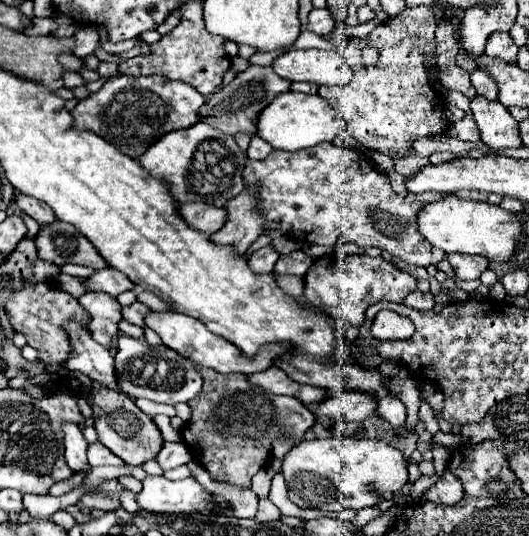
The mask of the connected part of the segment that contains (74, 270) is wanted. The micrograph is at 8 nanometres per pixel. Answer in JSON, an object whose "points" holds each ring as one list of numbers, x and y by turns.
{"points":[[67,263,60,267,60,272,76,277,90,277,94,273,94,270,89,267]]}

